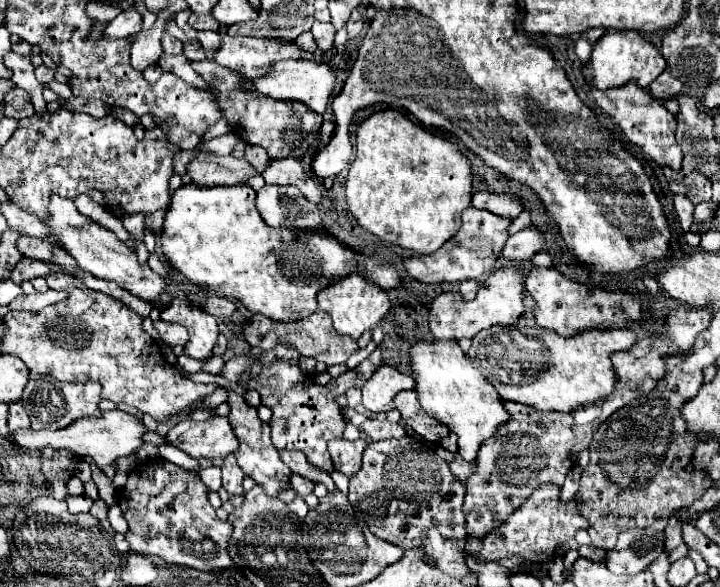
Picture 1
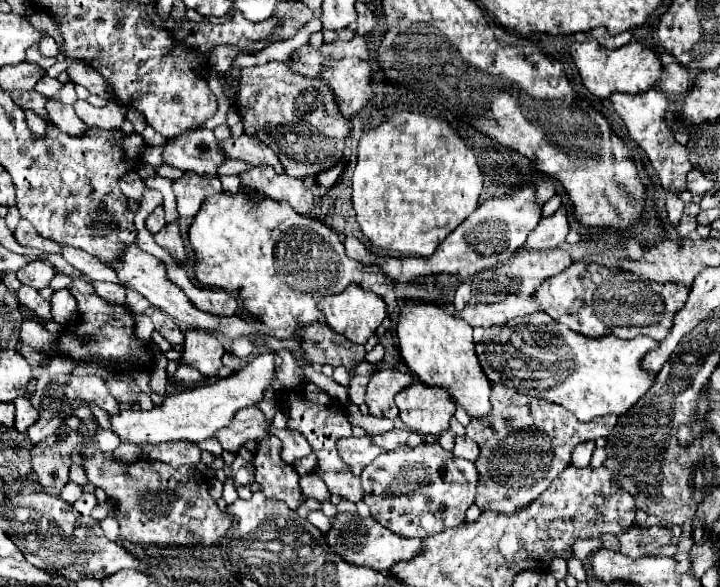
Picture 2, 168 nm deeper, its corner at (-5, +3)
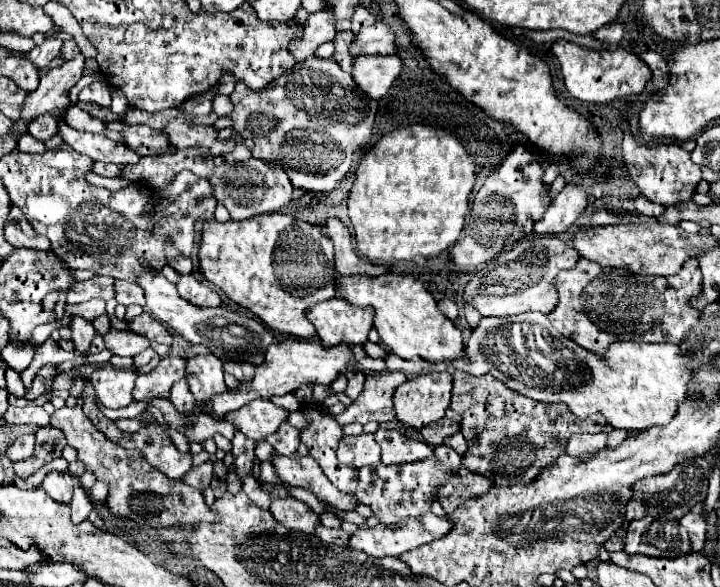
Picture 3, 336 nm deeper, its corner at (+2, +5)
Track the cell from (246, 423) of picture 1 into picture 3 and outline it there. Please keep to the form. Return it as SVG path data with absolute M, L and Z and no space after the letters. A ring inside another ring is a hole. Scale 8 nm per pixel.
M273 498L271 514L285 528L301 532L305 536L313 536L315 528L321 524L319 516L297 498Z

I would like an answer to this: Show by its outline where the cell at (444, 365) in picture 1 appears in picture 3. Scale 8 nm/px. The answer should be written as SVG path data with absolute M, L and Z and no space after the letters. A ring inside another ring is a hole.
M387 272L381 276L341 276L335 284L339 298L353 306L371 306L375 310L373 326L379 332L381 344L393 354L401 358L421 356L431 362L453 360L465 354L461 330L437 310L437 302L417 278Z

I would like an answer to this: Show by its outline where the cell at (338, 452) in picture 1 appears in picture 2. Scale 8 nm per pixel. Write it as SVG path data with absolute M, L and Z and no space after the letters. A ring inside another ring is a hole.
M350 436L350 438L338 440L338 454L354 474L360 474L380 452L382 448L374 446L368 436L364 438Z

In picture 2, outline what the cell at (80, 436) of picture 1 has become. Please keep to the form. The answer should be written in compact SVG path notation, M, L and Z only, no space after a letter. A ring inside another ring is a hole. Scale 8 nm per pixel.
M264 352L250 360L244 368L234 372L230 378L214 380L198 384L198 388L188 388L176 394L170 394L164 398L164 404L160 408L152 410L122 410L116 416L110 416L110 430L118 434L120 442L130 444L160 444L170 440L206 440L212 438L216 430L228 426L232 422L232 416L236 410L244 406L254 406L258 400L262 400L262 394L266 388L270 388L274 380L274 354Z

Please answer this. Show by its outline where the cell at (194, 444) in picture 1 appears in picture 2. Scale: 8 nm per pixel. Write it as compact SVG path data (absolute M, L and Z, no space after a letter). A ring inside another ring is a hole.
M248 406L246 410L238 410L238 414L234 414L234 422L218 430L216 438L224 450L236 454L240 446L244 446L244 442L266 438L266 434L268 434L268 426L264 414L260 412L258 406Z

